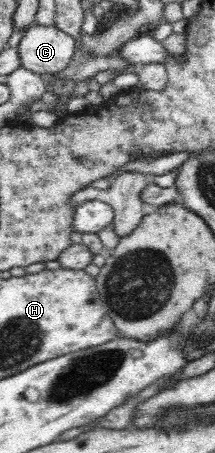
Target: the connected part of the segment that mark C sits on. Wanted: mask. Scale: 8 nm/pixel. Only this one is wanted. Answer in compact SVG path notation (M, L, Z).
M35 24L24 30L17 46L21 66L36 74L56 74L74 54L74 39L52 26Z

